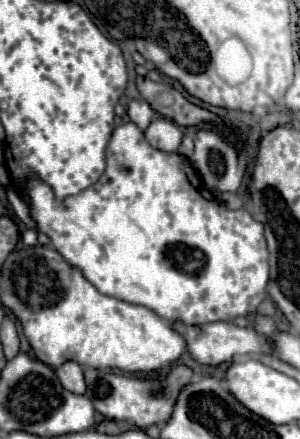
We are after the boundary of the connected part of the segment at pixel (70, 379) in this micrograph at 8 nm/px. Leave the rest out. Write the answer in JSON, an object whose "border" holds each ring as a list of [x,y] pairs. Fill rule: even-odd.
{"border":[[[65,362],[63,366],[57,368],[57,378],[63,384],[65,390],[73,394],[85,394],[85,380],[83,380],[83,370],[77,362]]]}

